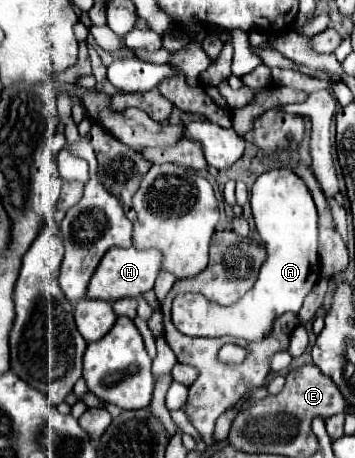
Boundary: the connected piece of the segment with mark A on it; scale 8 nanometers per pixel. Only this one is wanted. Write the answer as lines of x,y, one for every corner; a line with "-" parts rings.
272,169
262,173
252,191
250,207
256,231
266,247
266,261
260,267
254,287
232,307
220,307
202,295
180,295
172,303
172,321
176,329
214,333
214,337
232,335
236,339
258,341
268,335
272,321
288,311
298,313
304,297
320,279
318,263
318,213
304,181
290,169

